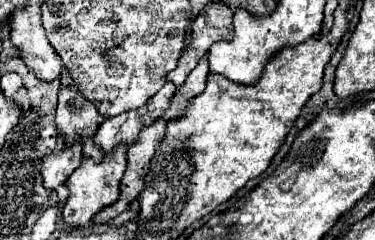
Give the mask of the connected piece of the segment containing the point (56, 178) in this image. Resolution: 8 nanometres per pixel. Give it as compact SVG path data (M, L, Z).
M78 145L62 147L60 151L46 155L42 161L42 167L40 167L44 187L54 191L58 185L66 183L68 175L74 173L74 169L80 165L80 161L82 161L82 149Z

